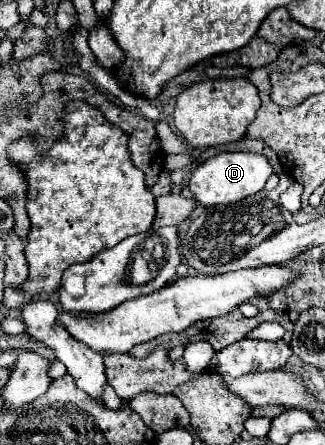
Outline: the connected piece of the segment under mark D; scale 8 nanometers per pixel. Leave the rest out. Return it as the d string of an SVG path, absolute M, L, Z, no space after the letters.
M247 151L219 153L195 169L195 173L189 181L189 189L195 195L195 199L205 207L229 205L229 203L237 203L237 201L261 191L265 187L267 179L271 177L271 173L273 173L273 167L259 153L247 153Z

